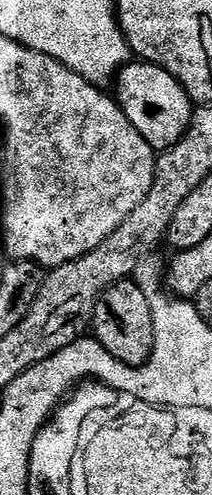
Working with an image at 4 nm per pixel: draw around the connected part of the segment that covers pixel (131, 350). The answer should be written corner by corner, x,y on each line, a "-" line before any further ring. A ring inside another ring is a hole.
132,278
122,283
111,285
101,294
101,300
93,308
91,316
91,335
98,339
123,365
128,367
142,367
153,356
155,345
155,329
152,325
151,305
143,293
143,289

